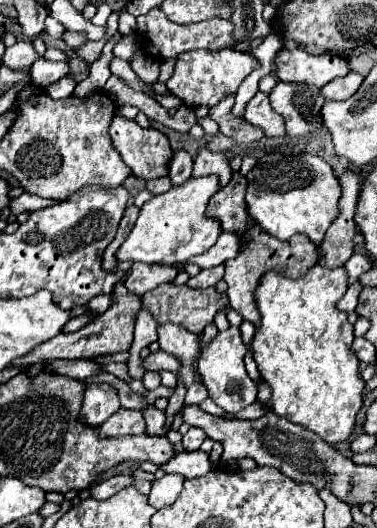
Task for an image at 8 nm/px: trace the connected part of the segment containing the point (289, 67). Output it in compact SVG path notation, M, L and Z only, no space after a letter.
M282 48L274 60L276 76L282 82L306 80L316 88L332 82L338 76L346 76L348 64L342 56L336 54L308 54L304 48Z

